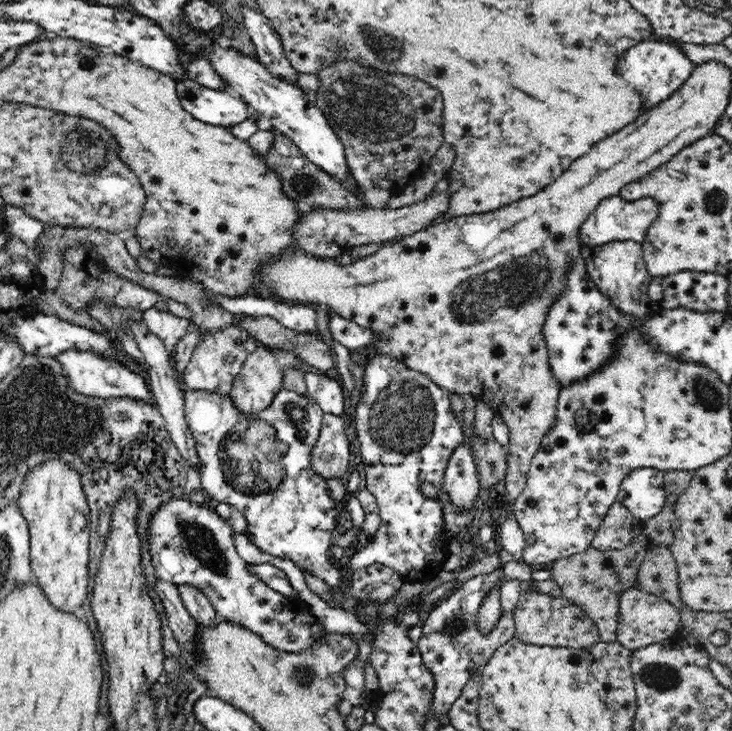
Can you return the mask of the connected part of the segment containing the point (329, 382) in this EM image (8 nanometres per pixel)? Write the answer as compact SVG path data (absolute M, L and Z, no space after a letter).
M306 373L306 389L309 398L315 401L325 414L341 416L344 414L344 392L342 384L327 375Z

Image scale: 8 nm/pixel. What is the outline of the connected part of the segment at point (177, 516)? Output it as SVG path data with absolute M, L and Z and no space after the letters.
M187 499L171 500L152 514L152 520L148 524L148 543L150 543L148 554L152 561L151 566L154 566L159 578L169 582L170 585L176 585L177 588L190 585L194 589L201 590L216 609L219 620L250 630L276 650L293 653L303 651L313 642L314 637L321 637L324 634L324 628L314 618L308 604L299 596L284 596L256 577L248 562L244 561L234 547L234 533L236 532L215 511L210 501L199 506Z

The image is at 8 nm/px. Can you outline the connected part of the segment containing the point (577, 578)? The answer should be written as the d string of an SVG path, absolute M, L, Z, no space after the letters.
M688 471L665 472L665 505L658 514L637 524L638 528L633 530L630 544L609 551L590 546L584 552L556 559L547 567L551 572L551 579L560 586L562 596L579 606L597 626L600 641L616 641L616 630L619 629L619 600L624 592L637 584L637 570L644 557L654 546L669 547L672 544L674 529L677 527L673 506L676 499L688 488L692 478L691 472Z

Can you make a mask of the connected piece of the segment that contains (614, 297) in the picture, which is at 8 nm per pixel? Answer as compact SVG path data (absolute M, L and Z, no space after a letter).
M626 237L624 240L614 240L600 246L589 246L583 244L582 253L584 261L587 262L588 275L600 292L607 294L612 305L626 313L634 315L636 319L643 319L653 312L648 312L650 296L648 296L648 285L652 278L648 272L644 257L643 246L640 238Z

